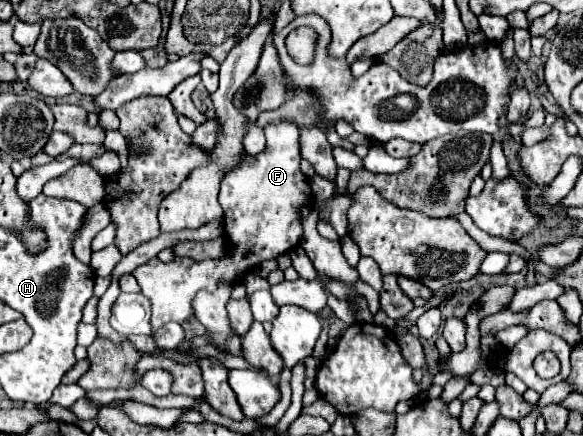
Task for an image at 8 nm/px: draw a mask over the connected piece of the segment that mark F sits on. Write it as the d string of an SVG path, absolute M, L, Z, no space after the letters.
M282 121L282 123L270 123L264 127L266 133L266 149L256 155L252 163L242 161L234 171L226 173L226 177L220 183L220 205L224 207L224 235L230 243L228 253L222 259L206 259L198 263L196 259L186 257L174 257L168 263L162 263L158 259L150 259L148 263L134 269L134 277L142 289L142 295L146 295L152 303L152 333L156 333L162 325L174 321L178 325L184 325L194 315L192 299L198 291L216 291L222 283L236 283L238 275L246 275L248 271L254 271L262 261L276 259L278 255L290 251L296 247L302 239L302 219L298 209L304 203L312 201L312 191L308 179L300 171L300 151L298 151L298 127L294 123Z

